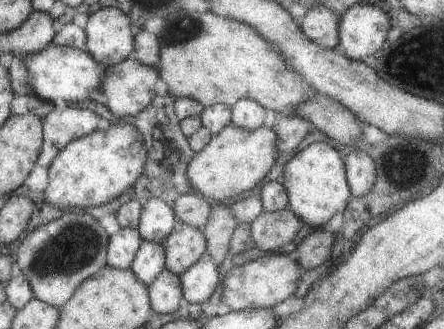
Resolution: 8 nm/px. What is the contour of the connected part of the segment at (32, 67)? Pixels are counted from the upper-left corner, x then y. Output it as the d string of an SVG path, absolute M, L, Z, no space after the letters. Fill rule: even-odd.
M51 42L37 52L24 55L22 63L27 71L29 92L37 100L43 102L62 99L66 103L73 104L85 100L89 98L89 92L98 88L98 83L105 71L105 69L99 68L85 51L66 46L55 46Z

